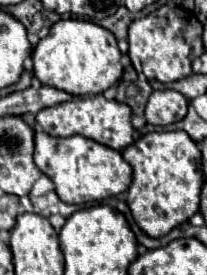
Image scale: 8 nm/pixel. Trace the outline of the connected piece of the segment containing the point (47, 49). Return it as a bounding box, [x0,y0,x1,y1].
[34,20,122,96]

